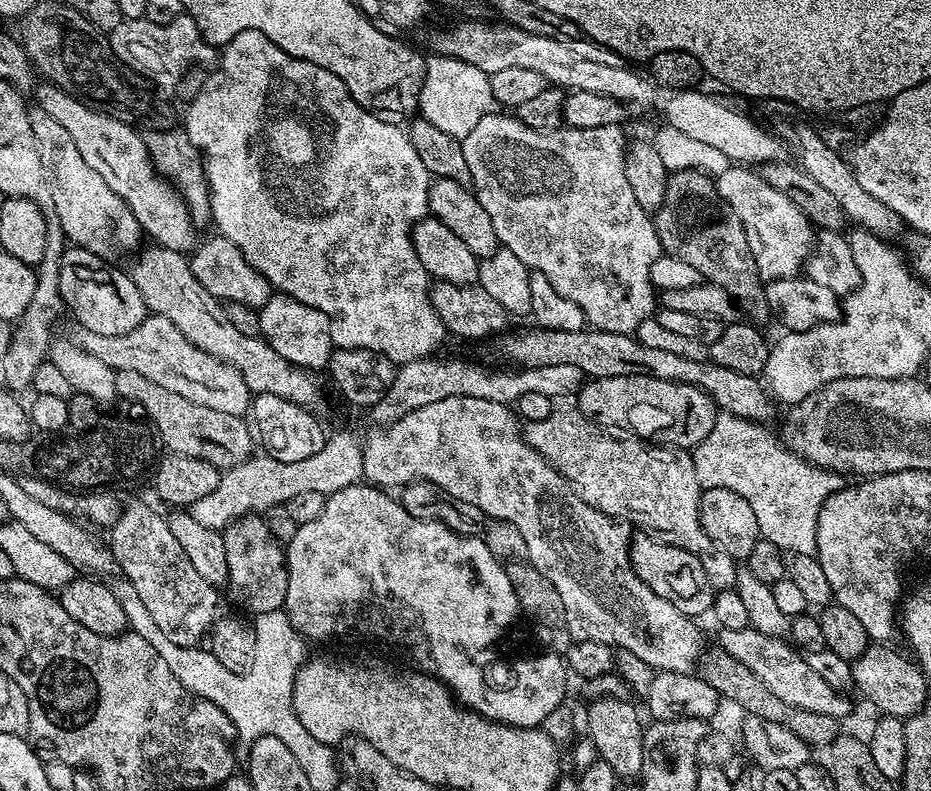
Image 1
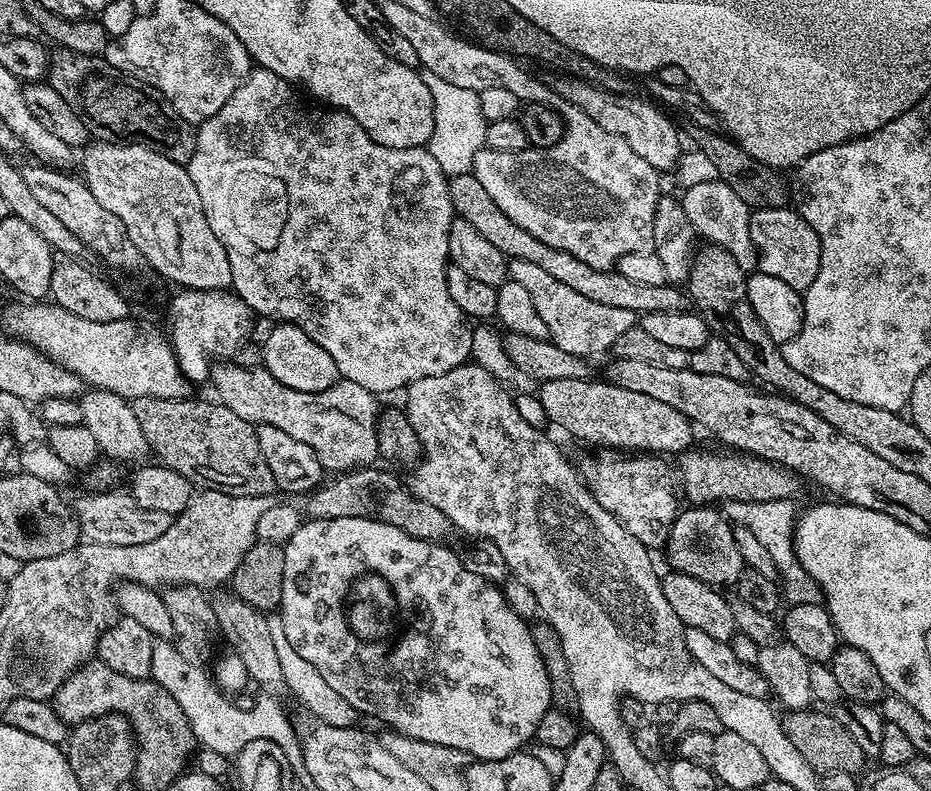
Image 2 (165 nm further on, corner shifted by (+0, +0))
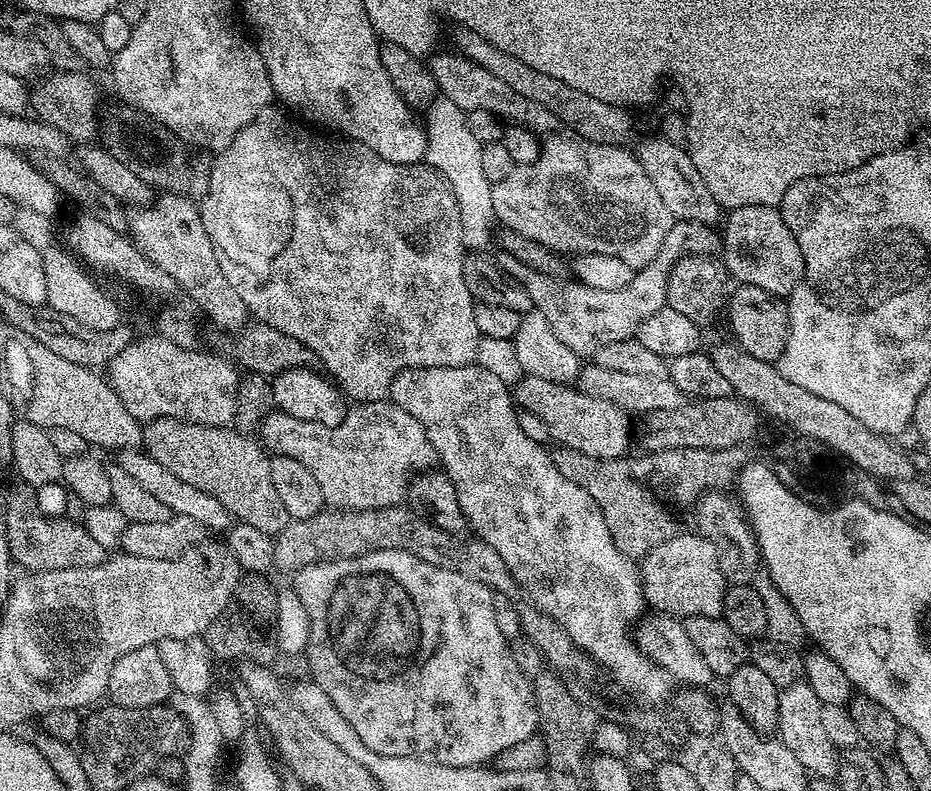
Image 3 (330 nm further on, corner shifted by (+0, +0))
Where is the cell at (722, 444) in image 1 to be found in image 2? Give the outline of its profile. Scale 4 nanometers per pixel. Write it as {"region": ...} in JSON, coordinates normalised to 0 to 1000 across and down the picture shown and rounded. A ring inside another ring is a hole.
{"region":[[[846,630],[829,633],[795,633],[784,632],[780,637],[780,652],[787,664],[806,671],[810,679],[823,690],[824,698],[831,705],[835,726],[840,735],[840,753],[847,765],[882,762],[883,750],[875,733],[866,726],[861,710],[857,710],[855,699],[855,660],[857,642]]]}

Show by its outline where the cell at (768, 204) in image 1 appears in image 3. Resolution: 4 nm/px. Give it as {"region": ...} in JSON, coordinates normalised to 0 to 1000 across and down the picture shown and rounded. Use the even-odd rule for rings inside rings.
{"region":[[[726,278],[720,286],[720,291],[715,291],[715,301],[711,301],[711,311],[707,316],[707,321],[694,338],[680,343],[677,357],[672,357],[672,362],[668,362],[668,367],[638,367],[634,362],[615,357],[610,351],[578,346],[578,341],[569,341],[569,336],[565,336],[565,331],[559,331],[556,326],[552,326],[552,321],[537,319],[535,327],[539,341],[551,349],[569,372],[573,391],[586,397],[591,413],[595,416],[595,422],[599,422],[599,427],[604,427],[604,432],[608,432],[608,437],[612,437],[612,442],[620,445],[624,453],[636,453],[639,451],[642,442],[647,442],[647,437],[655,437],[655,432],[680,429],[684,417],[690,412],[690,407],[694,407],[694,402],[698,402],[698,397],[704,397],[705,393],[715,388],[718,348],[729,329],[735,324],[769,324],[774,314],[774,295],[766,284],[755,283],[749,278]]]}

